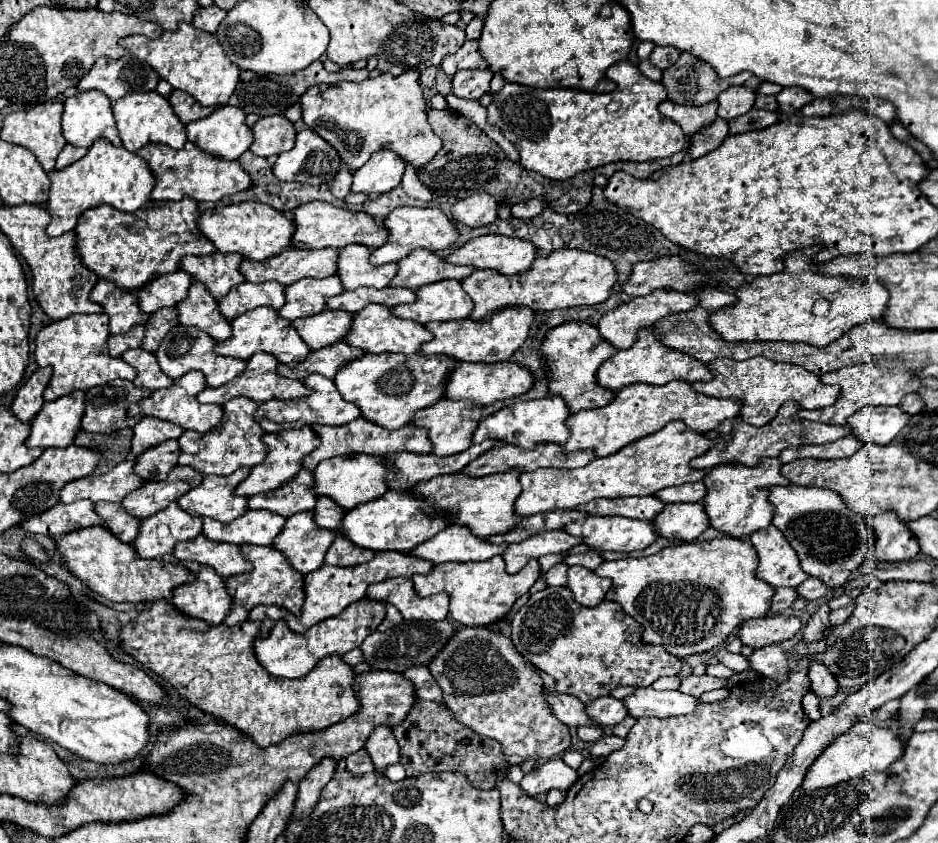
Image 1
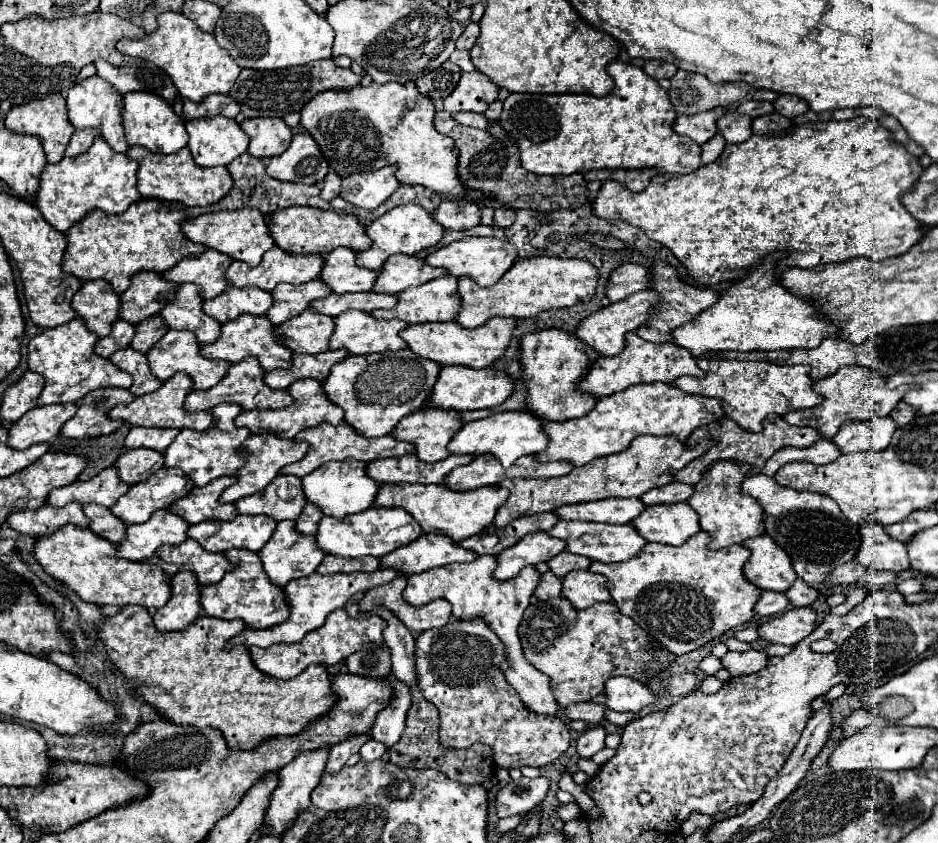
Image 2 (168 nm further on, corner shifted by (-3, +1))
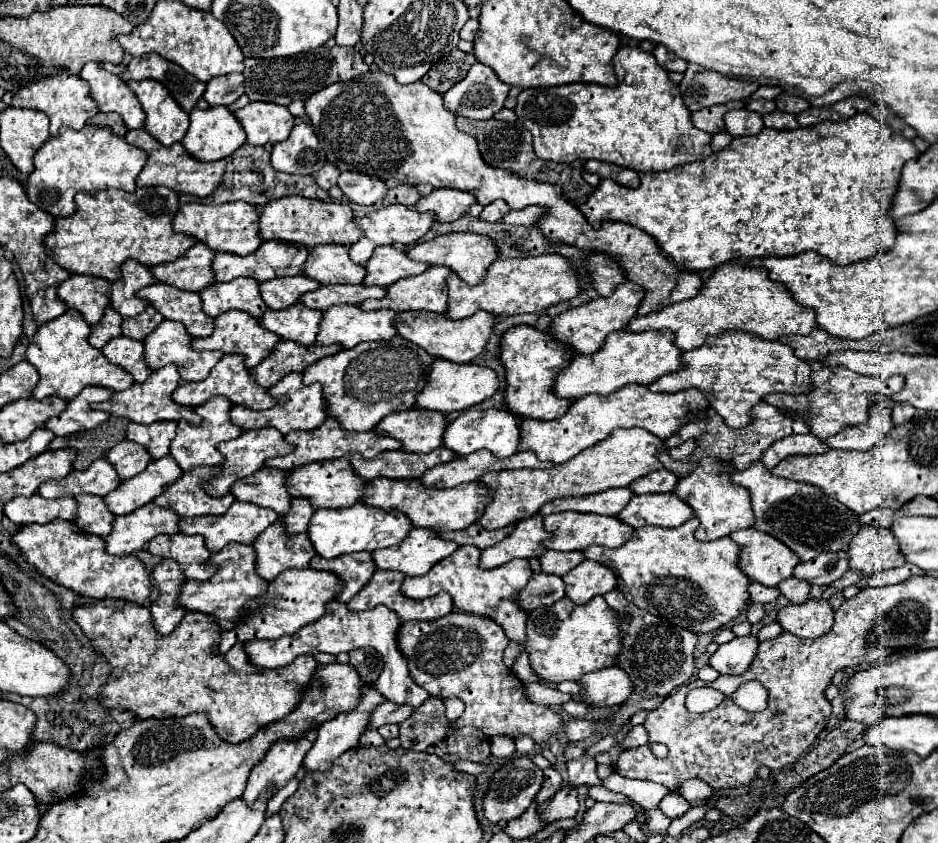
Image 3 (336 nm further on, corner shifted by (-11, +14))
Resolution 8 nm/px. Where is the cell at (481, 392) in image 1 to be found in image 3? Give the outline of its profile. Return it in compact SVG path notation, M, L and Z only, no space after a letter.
M437 358L431 366L427 386L417 394L417 406L449 414L453 410L471 408L471 406L491 398L497 390L499 390L499 378L497 378L495 370L491 370L487 366L477 366L477 364L453 366L453 362L445 362L445 360Z

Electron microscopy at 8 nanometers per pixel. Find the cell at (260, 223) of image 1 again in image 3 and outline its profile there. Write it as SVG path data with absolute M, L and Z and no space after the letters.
M227 202L227 204L183 204L173 218L173 230L191 234L205 242L217 252L249 254L255 252L263 240L259 236L259 212L249 202Z

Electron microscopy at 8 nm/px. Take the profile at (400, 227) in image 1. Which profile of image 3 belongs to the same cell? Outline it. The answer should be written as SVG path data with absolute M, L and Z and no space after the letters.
M393 204L393 206L383 206L379 210L373 210L371 214L355 220L359 224L359 228L365 232L363 238L359 242L355 242L351 248L349 248L349 254L351 258L357 262L357 264L365 264L371 256L373 256L373 250L377 246L383 246L383 244L403 244L403 246L409 246L409 244L415 244L419 238L423 238L431 226L435 224L435 218L433 214L425 214L425 212L417 212L415 208L411 206L401 206L401 204Z

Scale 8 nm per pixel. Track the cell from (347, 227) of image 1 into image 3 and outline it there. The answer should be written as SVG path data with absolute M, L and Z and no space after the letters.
M281 198L267 202L261 208L259 232L263 240L283 240L299 246L319 246L319 244L355 244L363 234L355 224L355 216L349 204L341 202L323 202L313 198Z

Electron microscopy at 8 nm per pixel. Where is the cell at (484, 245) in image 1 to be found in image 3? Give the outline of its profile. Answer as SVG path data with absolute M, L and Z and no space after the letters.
M451 232L445 236L437 236L429 242L421 242L415 244L409 252L409 258L413 260L421 260L421 262L429 262L429 264L441 264L441 266L449 266L453 272L457 272L467 284L479 284L485 274L487 268L491 266L493 260L499 258L499 250L497 244L491 242L491 238L485 238L481 234L473 234L473 232Z

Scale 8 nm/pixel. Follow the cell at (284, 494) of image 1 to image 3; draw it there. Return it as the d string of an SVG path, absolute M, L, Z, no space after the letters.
M261 468L249 478L237 480L231 486L231 494L237 500L253 502L263 508L273 508L277 514L287 514L291 510L291 500L287 492L287 472L275 468Z

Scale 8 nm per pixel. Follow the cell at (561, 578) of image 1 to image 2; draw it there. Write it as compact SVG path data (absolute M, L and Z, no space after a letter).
M551 571L543 573L539 579L539 585L533 591L533 597L537 601L547 601L547 599L553 599L559 595L561 595L561 579L557 579Z

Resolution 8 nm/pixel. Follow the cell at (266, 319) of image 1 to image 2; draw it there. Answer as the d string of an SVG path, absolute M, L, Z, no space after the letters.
M241 315L233 323L221 325L221 337L211 345L201 347L199 353L207 359L221 359L221 361L229 361L229 363L237 363L245 357L255 357L263 371L289 367L289 359L293 355L287 347L281 347L281 343L277 343L277 339L273 339L273 325L269 323L269 319L265 319L265 317L253 319L253 315Z

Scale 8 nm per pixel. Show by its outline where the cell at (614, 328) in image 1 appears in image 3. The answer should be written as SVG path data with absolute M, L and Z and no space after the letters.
M627 280L611 296L591 300L591 302L587 302L583 306L577 306L577 308L557 316L553 320L553 324L551 324L551 334L557 340L563 340L563 342L571 344L581 354L593 354L605 344L605 338L611 332L621 330L621 328L625 328L629 324L629 320L637 314L641 298L645 298L645 290L641 290L641 286L637 286L635 282Z

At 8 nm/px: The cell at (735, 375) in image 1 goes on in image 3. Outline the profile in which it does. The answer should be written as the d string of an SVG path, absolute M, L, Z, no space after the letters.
M725 332L723 336L709 338L701 348L685 352L681 360L685 368L661 376L653 384L649 384L649 388L657 392L679 392L695 386L707 396L709 404L723 416L725 424L731 428L749 426L749 422L753 420L753 414L749 414L749 410L753 410L753 406L759 404L767 394L803 394L813 388L809 362L797 358L787 344L781 344L777 340L761 340L745 332Z

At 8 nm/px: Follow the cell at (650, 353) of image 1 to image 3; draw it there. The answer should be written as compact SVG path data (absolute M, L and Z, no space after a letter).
M619 330L609 334L603 348L585 356L577 354L571 364L561 372L555 384L555 394L561 398L583 398L587 394L611 394L627 384L649 384L669 374L671 370L681 368L681 354L677 350L673 332L669 330L651 330L651 332L627 332Z

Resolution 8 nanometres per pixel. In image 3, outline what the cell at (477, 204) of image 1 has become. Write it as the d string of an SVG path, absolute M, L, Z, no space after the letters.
M437 188L431 194L423 196L415 208L419 212L435 212L437 222L453 222L469 212L469 208L477 200L469 192L453 190L453 188Z

